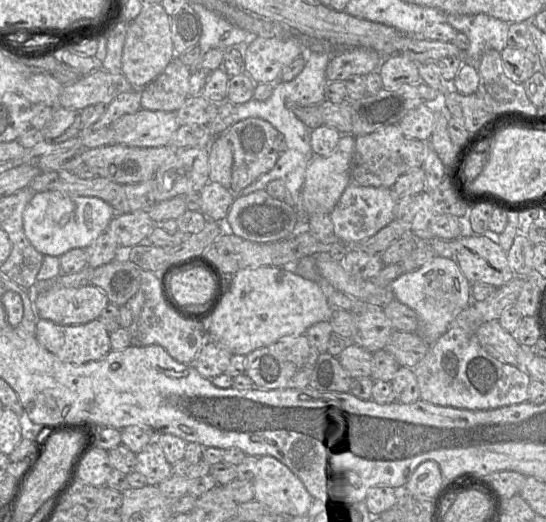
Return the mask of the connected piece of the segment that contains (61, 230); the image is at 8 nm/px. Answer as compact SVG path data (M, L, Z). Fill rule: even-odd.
M44 191L33 194L23 213L23 229L37 251L60 257L71 249L89 246L107 230L115 215L112 207L98 197Z

